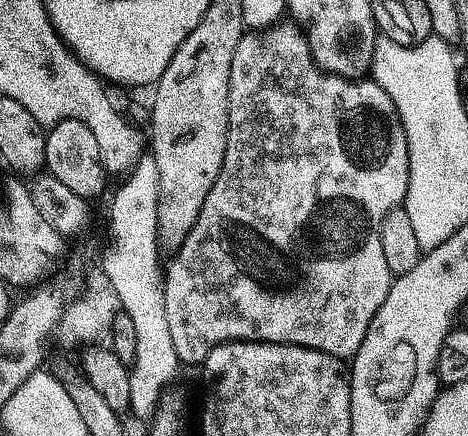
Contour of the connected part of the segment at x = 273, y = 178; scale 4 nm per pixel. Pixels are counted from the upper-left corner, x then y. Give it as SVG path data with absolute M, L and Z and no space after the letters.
M309 39L304 40L303 43L296 45L296 47L292 47L288 51L288 55L280 53L276 61L272 57L272 63L268 65L268 69L260 69L258 73L256 71L248 73L248 77L244 77L244 81L240 81L240 91L236 91L236 97L230 97L230 132L228 133L228 149L224 157L224 169L220 173L212 193L208 194L203 211L199 215L198 224L195 225L191 235L184 241L183 247L169 260L168 272L164 277L168 329L172 332L172 345L176 345L179 364L205 364L206 358L212 353L212 349L216 349L225 343L279 343L281 340L291 340L292 347L296 347L296 341L300 341L300 347L307 347L313 351L323 351L343 361L353 360L360 349L360 345L364 345L364 337L366 336L364 329L370 328L366 321L374 319L372 311L376 307L380 307L380 301L385 301L390 292L388 279L384 275L382 277L376 275L374 291L372 291L368 301L364 299L364 305L356 305L356 301L354 301L354 307L352 307L352 301L346 301L346 299L336 299L336 301L328 301L328 303L322 299L322 311L320 313L316 313L316 315L310 313L310 305L308 305L308 315L302 315L302 305L288 305L288 299L278 303L278 301L272 301L272 299L254 299L254 297L250 297L250 295L254 295L254 285L246 285L246 277L240 279L240 273L236 273L234 269L226 269L230 263L228 263L228 257L220 257L219 255L219 239L215 232L219 232L219 226L223 224L221 219L242 220L243 223L250 223L254 227L264 229L265 235L280 242L281 247L288 248L290 241L294 241L294 253L296 253L296 249L298 249L299 253L316 253L316 249L320 245L322 247L322 259L326 259L326 261L332 259L334 261L338 257L346 257L348 255L346 251L350 251L350 253L364 251L366 253L368 241L374 241L375 238L376 243L382 243L382 227L386 224L386 218L405 204L406 195L409 192L410 151L408 137L402 124L401 113L397 111L397 106L393 103L392 97L381 88L380 84L375 81L359 81L356 79L345 79L339 75L329 75L314 60Z

